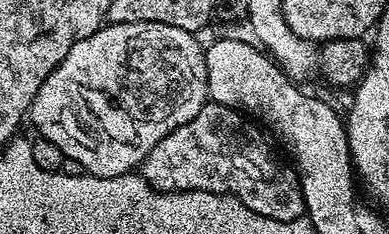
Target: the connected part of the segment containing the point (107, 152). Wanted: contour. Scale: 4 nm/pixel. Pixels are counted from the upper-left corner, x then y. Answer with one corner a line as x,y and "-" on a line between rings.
109,22
102,25
101,29
95,31
91,36
75,43
67,52
67,56
63,56
63,60
47,76
47,80
43,80
43,84
35,92
35,100
30,104
27,111
28,121
33,121
33,126
37,129
36,133
40,137
53,142
65,156
79,160
85,167
87,174
94,174
100,178
110,178
111,176
136,171
151,152
151,148
155,148
155,144
159,144
159,140
163,140
163,136
175,132
175,128
190,122
205,107
209,98
205,50
193,38
196,37
190,31
158,22
128,22
127,24

